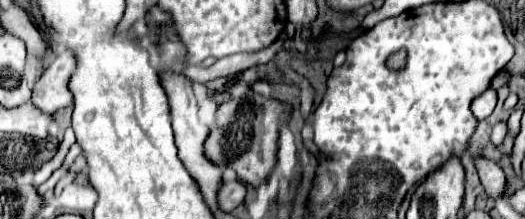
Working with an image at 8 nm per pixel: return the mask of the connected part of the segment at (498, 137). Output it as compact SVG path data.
M496 122L494 128L492 128L492 144L496 148L502 148L506 136L508 136L508 124L506 122Z

